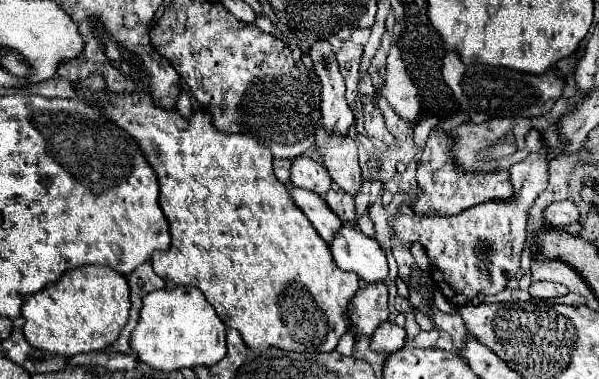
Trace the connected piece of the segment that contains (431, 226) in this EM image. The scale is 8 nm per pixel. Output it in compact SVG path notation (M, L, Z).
M533 152L529 154L525 160L521 160L519 164L511 166L511 184L515 188L515 194L511 200L493 200L493 202L485 202L479 206L473 206L457 216L405 216L405 214L397 214L391 220L391 230L393 230L393 238L397 238L399 242L419 242L427 256L429 256L429 264L431 264L431 280L439 286L439 290L443 292L443 296L453 304L459 306L459 298L463 298L465 302L473 300L477 294L497 294L507 286L507 280L513 278L521 268L519 268L519 258L521 252L525 248L525 240L527 240L527 212L533 206L533 200L547 188L549 182L549 160L553 160L555 154L545 154L545 152Z

